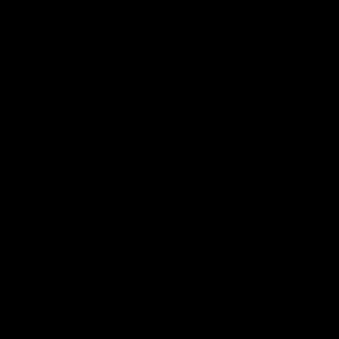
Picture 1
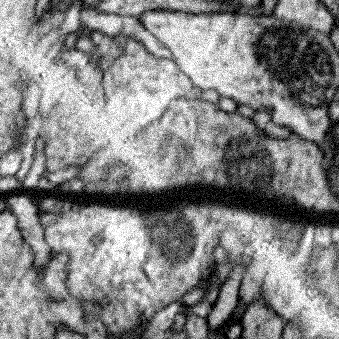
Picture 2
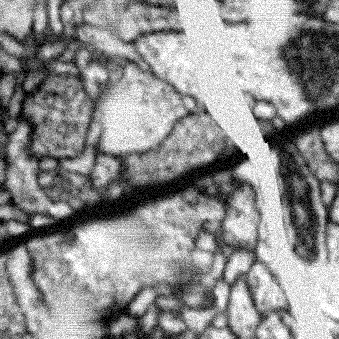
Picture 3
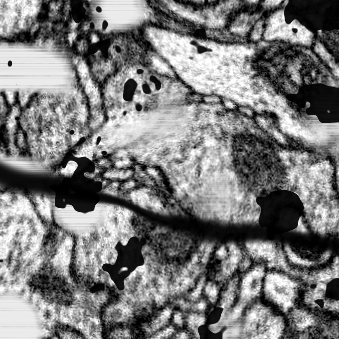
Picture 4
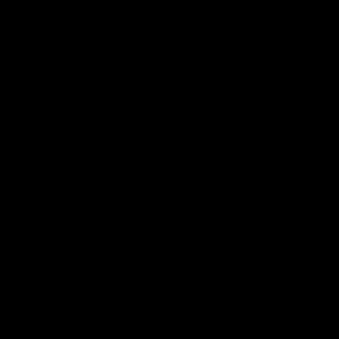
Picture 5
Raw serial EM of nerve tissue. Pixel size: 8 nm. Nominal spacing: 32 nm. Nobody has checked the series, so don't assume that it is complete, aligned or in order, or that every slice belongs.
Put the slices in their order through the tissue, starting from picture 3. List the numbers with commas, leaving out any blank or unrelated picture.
3, 2, 4

